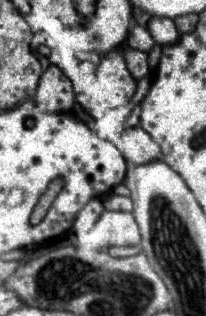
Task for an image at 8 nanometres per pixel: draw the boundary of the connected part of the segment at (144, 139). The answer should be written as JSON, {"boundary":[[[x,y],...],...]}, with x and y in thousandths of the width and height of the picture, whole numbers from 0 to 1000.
{"boundary":[[[680,399],[612,405],[592,418],[592,462],[583,462],[583,475],[592,475],[592,487],[602,487],[621,519],[709,519],[728,506],[786,500],[786,481],[777,481],[767,456]]]}

